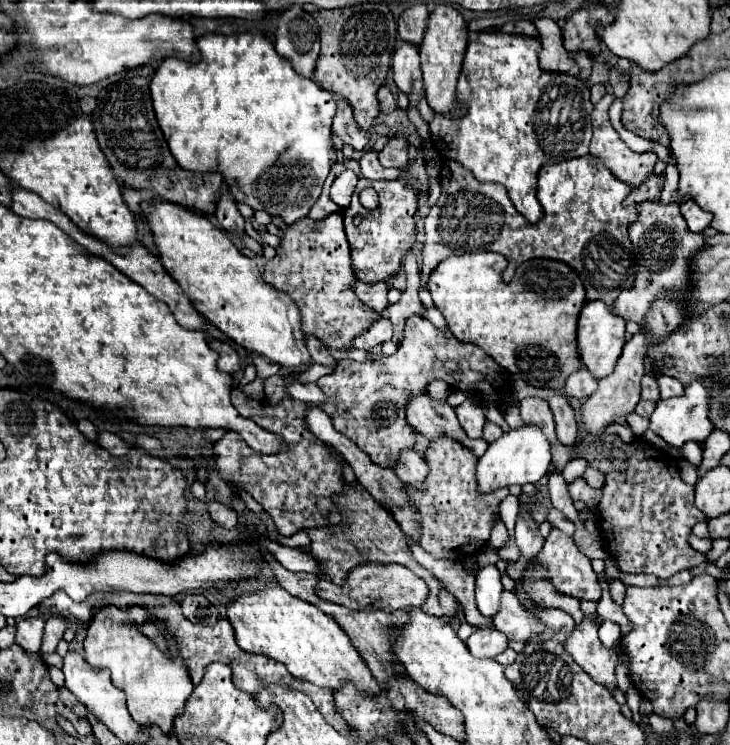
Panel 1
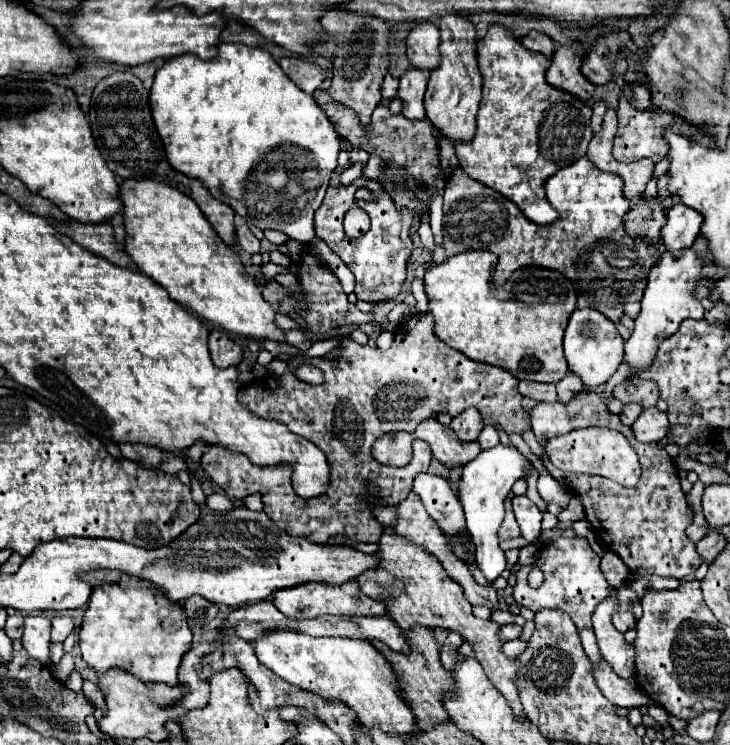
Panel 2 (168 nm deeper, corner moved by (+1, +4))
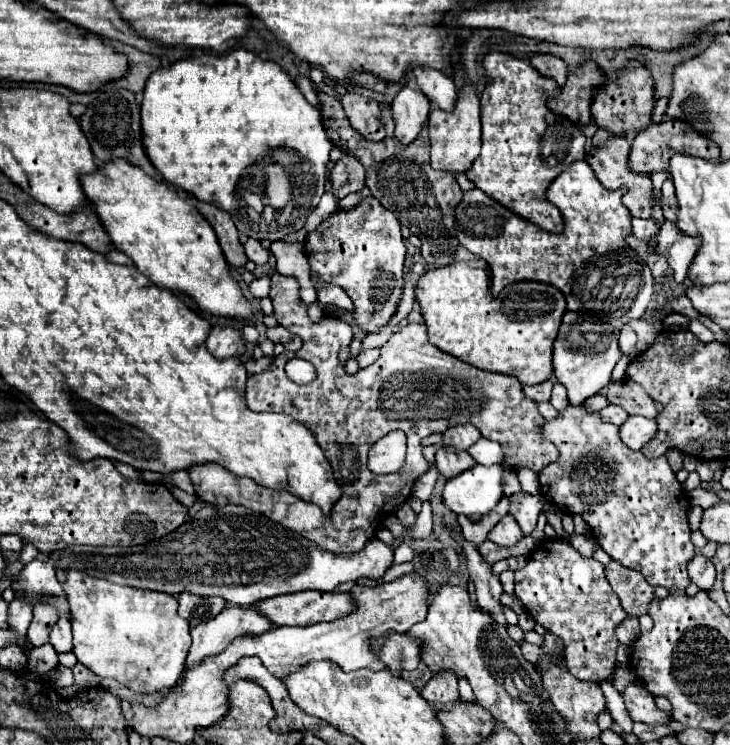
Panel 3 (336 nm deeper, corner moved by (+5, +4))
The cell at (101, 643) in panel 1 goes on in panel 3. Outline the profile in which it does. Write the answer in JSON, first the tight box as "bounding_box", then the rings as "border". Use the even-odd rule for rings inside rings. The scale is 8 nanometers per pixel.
{"bounding_box":[57,569,191,693],"border":[[[57,569],[57,579],[61,579],[67,603],[71,609],[73,627],[73,653],[81,665],[99,677],[117,679],[125,687],[139,693],[169,691],[185,669],[185,657],[191,645],[189,623],[177,615],[177,599],[167,593],[123,587],[97,577],[89,577],[83,571]]]}

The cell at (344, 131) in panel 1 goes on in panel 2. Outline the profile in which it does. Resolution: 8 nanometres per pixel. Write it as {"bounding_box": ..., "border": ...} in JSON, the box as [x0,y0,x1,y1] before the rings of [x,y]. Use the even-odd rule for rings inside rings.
{"bounding_box":[313,89,445,217],"border":[[[317,89],[313,93],[315,101],[319,103],[319,107],[327,113],[329,121],[333,123],[335,131],[339,133],[339,137],[347,139],[353,147],[361,147],[369,153],[377,153],[387,167],[403,167],[403,171],[387,171],[385,177],[381,177],[381,185],[385,187],[385,191],[391,195],[391,199],[397,203],[397,207],[407,207],[409,211],[413,211],[419,217],[427,217],[423,213],[429,213],[429,197],[431,197],[431,189],[429,187],[439,187],[443,189],[445,179],[439,171],[439,141],[437,141],[437,131],[431,125],[431,121],[423,119],[423,121],[411,121],[407,117],[393,115],[389,111],[389,107],[379,105],[371,117],[371,131],[367,133],[361,127],[361,121],[357,117],[357,113],[353,113],[349,107],[345,107],[339,101],[333,101],[333,97],[329,95],[329,91],[325,89]]]}

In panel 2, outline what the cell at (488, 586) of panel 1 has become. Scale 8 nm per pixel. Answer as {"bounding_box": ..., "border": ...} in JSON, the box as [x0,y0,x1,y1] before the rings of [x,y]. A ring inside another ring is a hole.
{"bounding_box":[459,443,533,583],"border":[[[503,443],[481,451],[473,461],[469,461],[463,467],[463,475],[459,481],[459,499],[465,509],[465,519],[469,523],[467,531],[471,533],[471,537],[477,545],[475,561],[489,583],[493,583],[507,565],[505,555],[499,549],[499,539],[497,539],[497,529],[505,515],[503,499],[511,491],[513,483],[531,471],[533,471],[533,463],[517,447],[503,445]]]}

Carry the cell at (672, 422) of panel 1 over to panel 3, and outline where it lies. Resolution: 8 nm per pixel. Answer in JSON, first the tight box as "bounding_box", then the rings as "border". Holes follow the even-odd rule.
{"bounding_box":[619,417,657,451],"border":[[[629,417],[619,427],[621,441],[633,451],[639,451],[655,433],[657,433],[657,423],[653,419],[645,419],[645,417]]]}

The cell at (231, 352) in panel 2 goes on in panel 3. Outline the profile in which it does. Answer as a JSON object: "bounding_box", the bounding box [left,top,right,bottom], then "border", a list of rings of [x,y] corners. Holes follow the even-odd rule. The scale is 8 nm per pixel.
{"bounding_box":[207,325,245,359],"border":[[[217,325],[211,329],[207,337],[207,349],[217,359],[241,357],[245,353],[245,339],[241,337],[239,331],[227,325]]]}

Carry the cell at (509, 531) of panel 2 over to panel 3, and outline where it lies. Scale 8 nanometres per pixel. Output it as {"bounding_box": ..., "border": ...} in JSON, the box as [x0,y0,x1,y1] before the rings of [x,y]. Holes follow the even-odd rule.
{"bounding_box":[487,515,523,547],"border":[[[505,515],[489,532],[487,539],[497,543],[499,547],[511,547],[523,537],[517,521],[511,515]]]}

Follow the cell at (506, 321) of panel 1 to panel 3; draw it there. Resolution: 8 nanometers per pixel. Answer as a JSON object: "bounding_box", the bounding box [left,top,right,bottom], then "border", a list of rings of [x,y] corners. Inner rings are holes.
{"bounding_box":[415,259,567,385],"border":[[[475,259],[475,261],[457,261],[453,265],[427,271],[425,275],[421,275],[415,287],[415,297],[421,307],[423,323],[427,325],[429,331],[429,341],[437,349],[477,369],[517,377],[523,385],[537,385],[553,377],[553,365],[551,365],[553,341],[557,337],[561,317],[567,307],[565,297],[559,293],[559,289],[553,289],[545,283],[521,281],[509,285],[497,299],[491,299],[487,265],[481,259]]]}

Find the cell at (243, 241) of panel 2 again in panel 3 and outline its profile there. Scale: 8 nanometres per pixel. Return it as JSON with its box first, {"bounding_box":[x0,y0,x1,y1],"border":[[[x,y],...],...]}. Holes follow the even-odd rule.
{"bounding_box":[245,239,269,265],"border":[[[249,239],[245,243],[245,253],[255,265],[265,265],[269,261],[269,249],[265,249],[257,239]]]}

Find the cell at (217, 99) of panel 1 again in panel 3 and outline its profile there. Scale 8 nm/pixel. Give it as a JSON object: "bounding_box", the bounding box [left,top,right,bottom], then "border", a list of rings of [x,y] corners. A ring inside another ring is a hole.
{"bounding_box":[141,49,333,241],"border":[[[235,49],[229,55],[213,57],[201,53],[199,57],[181,59],[169,67],[161,67],[151,73],[143,91],[141,103],[141,129],[143,145],[149,161],[163,175],[163,179],[199,201],[213,203],[219,209],[227,211],[235,221],[239,233],[251,239],[281,241],[285,235],[303,229],[309,213],[319,205],[319,199],[327,183],[327,161],[333,143],[329,141],[321,113],[307,103],[293,79],[273,61],[261,61],[257,55]],[[273,149],[281,149],[281,165],[289,175],[289,181],[297,181],[293,189],[293,199],[283,211],[275,211],[271,223],[263,219],[263,199],[257,199],[253,193],[239,189],[241,173],[257,163],[263,155],[273,157]]]}

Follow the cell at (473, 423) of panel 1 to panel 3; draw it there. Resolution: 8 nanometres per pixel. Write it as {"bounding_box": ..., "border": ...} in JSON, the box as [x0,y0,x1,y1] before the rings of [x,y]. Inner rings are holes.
{"bounding_box":[441,425,481,451],"border":[[[457,425],[451,427],[443,433],[441,445],[445,447],[455,447],[459,451],[467,451],[481,435],[477,433],[477,429],[473,429],[473,425]]]}

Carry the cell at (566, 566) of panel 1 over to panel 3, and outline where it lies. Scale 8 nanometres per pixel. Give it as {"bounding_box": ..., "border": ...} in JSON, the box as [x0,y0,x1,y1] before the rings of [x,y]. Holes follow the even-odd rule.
{"bounding_box":[515,541,627,683],"border":[[[545,541],[529,557],[529,563],[515,571],[515,595],[535,623],[563,641],[565,665],[573,677],[593,683],[611,679],[619,645],[615,629],[627,613],[621,609],[599,561],[579,555],[567,541]]]}

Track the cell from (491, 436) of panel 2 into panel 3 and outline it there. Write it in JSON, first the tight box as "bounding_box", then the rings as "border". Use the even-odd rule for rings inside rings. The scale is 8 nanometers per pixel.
{"bounding_box":[469,437,503,465],"border":[[[481,437],[475,445],[469,447],[469,455],[479,463],[479,465],[497,465],[503,461],[503,451],[501,445],[497,445],[495,441],[489,441],[485,437]]]}

